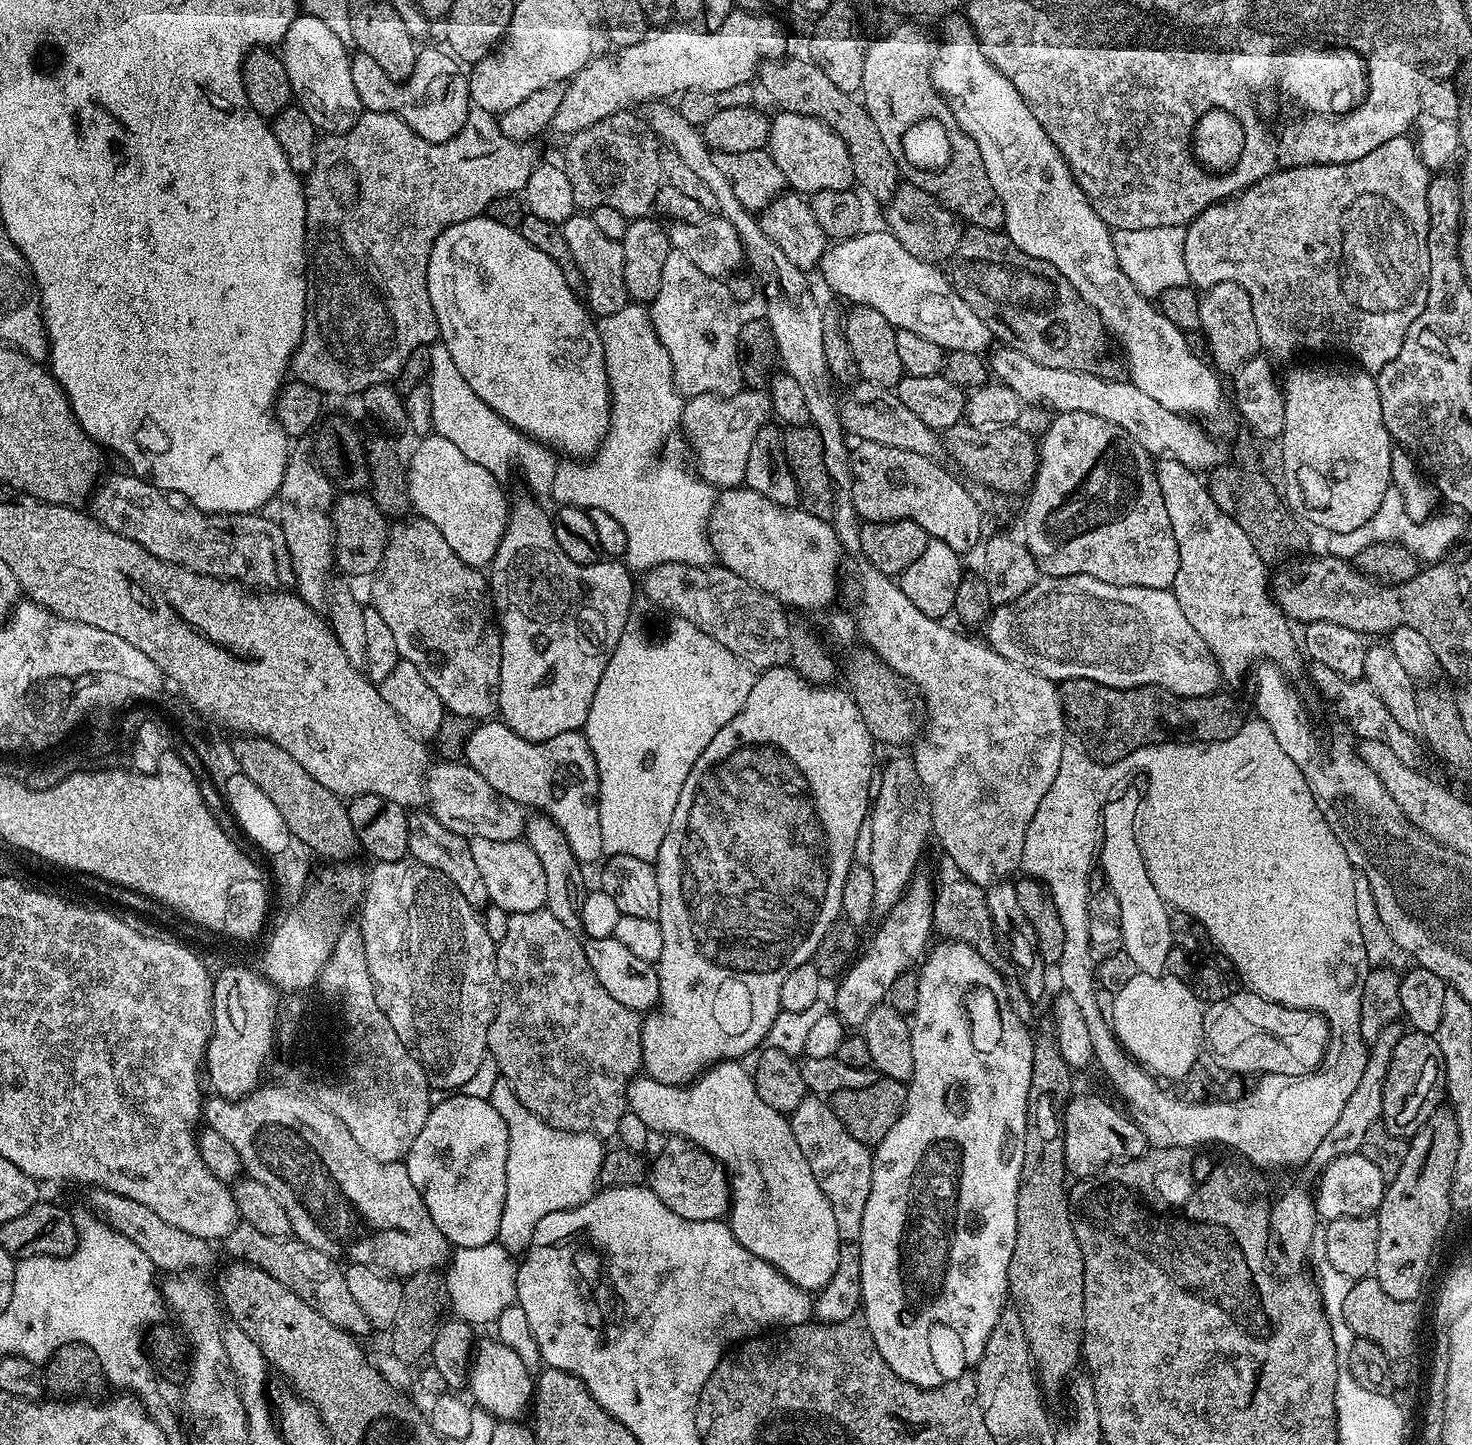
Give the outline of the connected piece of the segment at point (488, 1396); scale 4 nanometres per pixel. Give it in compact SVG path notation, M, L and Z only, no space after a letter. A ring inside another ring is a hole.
M496 1338L477 1343L473 1360L469 1365L468 1390L471 1390L476 1404L489 1412L495 1419L521 1419L525 1410L529 1409L534 1398L535 1383L532 1372L524 1366L524 1362L512 1348L499 1342Z

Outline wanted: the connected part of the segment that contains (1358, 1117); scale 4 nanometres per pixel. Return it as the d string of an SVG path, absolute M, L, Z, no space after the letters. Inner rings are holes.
M1397 1022L1382 1030L1382 1034L1378 1034L1378 1038L1371 1043L1361 1081L1355 1086L1350 1098L1346 1100L1346 1104L1342 1108L1342 1114L1338 1116L1329 1133L1322 1138L1321 1142L1318 1142L1317 1149L1311 1155L1308 1164L1310 1168L1313 1167L1315 1169L1314 1171L1323 1170L1330 1162L1336 1161L1340 1157L1345 1157L1346 1154L1358 1152L1362 1142L1365 1141L1366 1133L1370 1130L1370 1126L1379 1123L1386 1072L1389 1070L1390 1058L1393 1056L1394 1048L1401 1040L1403 1033L1403 1025Z

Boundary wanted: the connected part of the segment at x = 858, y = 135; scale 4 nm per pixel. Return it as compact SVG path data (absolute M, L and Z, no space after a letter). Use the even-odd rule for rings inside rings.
M808 58L790 59L778 59L761 67L758 84L764 87L765 94L777 104L775 107L779 111L809 116L830 126L830 130L834 130L834 134L846 142L846 150L850 150L850 162L854 166L854 178L859 191L865 197L873 196L881 202L891 200L902 183L900 167L894 162L894 154L890 154L886 142L882 142L882 133L878 131L878 126L874 126L874 118L870 118L863 103L855 95L834 86L819 64Z

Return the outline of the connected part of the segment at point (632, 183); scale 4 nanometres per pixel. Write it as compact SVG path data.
M632 110L616 112L567 137L568 149L564 152L562 165L566 177L570 178L571 189L574 190L573 202L577 209L591 210L598 206L611 206L629 220L637 220L640 216L649 215L653 211L656 195L662 183L660 175L662 144L651 127L641 117L640 121L636 114Z

